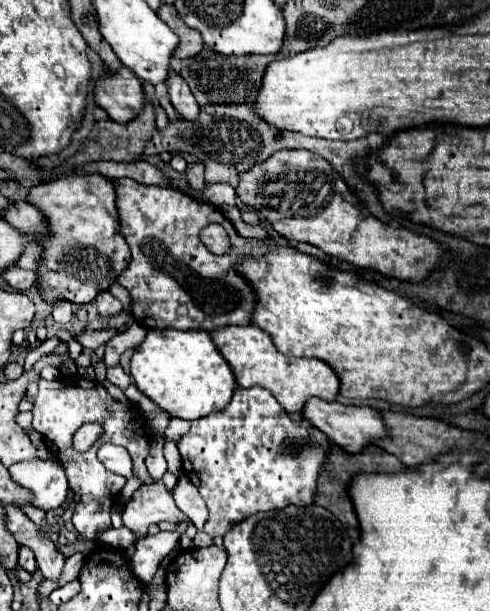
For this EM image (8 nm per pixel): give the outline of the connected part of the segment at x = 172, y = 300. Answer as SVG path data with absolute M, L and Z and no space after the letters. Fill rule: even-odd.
M113 179L117 189L117 211L119 211L119 233L131 249L131 263L117 277L117 283L131 293L131 315L145 329L203 329L213 331L225 325L249 325L255 307L255 293L241 275L231 267L243 257L261 257L271 245L261 239L243 239L237 235L231 221L211 203L193 199L191 195L173 187L141 185L133 179ZM209 223L219 223L225 227L231 239L231 251L225 255L213 255L201 241L199 231Z

